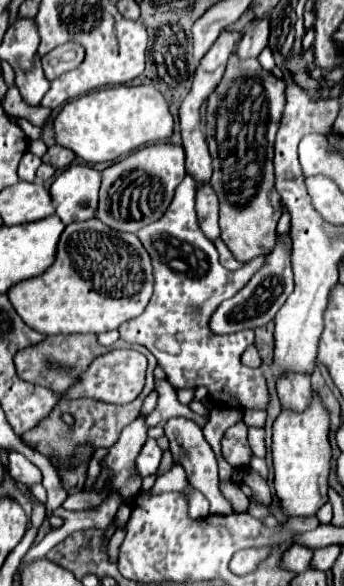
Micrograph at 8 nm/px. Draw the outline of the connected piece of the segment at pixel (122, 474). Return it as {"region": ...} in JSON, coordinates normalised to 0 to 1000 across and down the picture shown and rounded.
{"region":[[[404,708],[387,722],[375,722],[346,753],[317,766],[317,776],[299,783],[305,797],[294,804],[294,814],[276,828],[276,834],[294,834],[311,817],[323,817],[323,838],[340,834],[358,845],[358,855],[369,855],[381,845],[404,841],[410,817],[392,814],[387,804],[387,783],[398,780],[398,770],[416,763],[427,749],[427,722],[422,708]]]}

